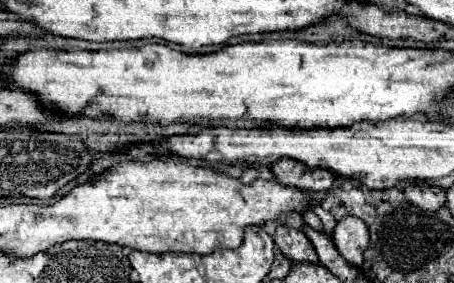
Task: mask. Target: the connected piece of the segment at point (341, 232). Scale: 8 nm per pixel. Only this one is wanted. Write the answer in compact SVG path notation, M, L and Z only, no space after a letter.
M347 216L337 222L333 230L333 242L339 254L353 266L363 264L363 252L369 246L369 228L363 220Z

